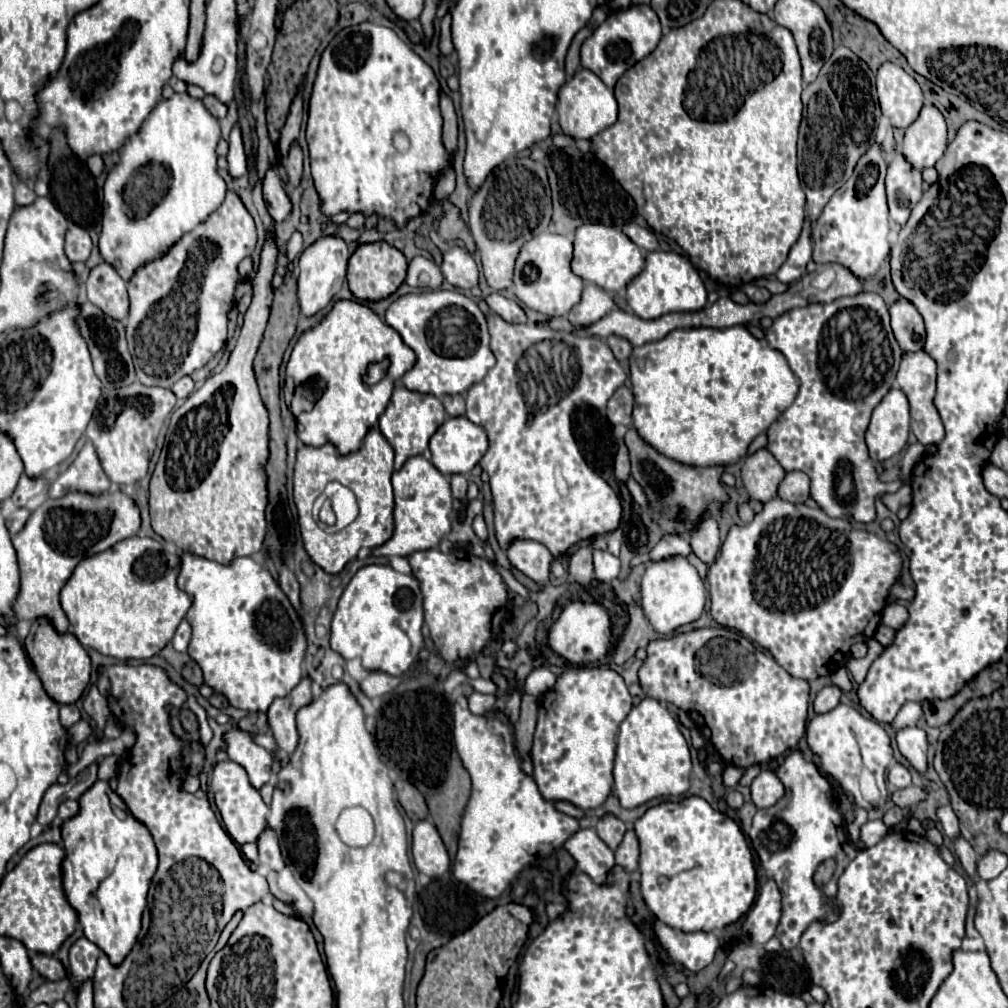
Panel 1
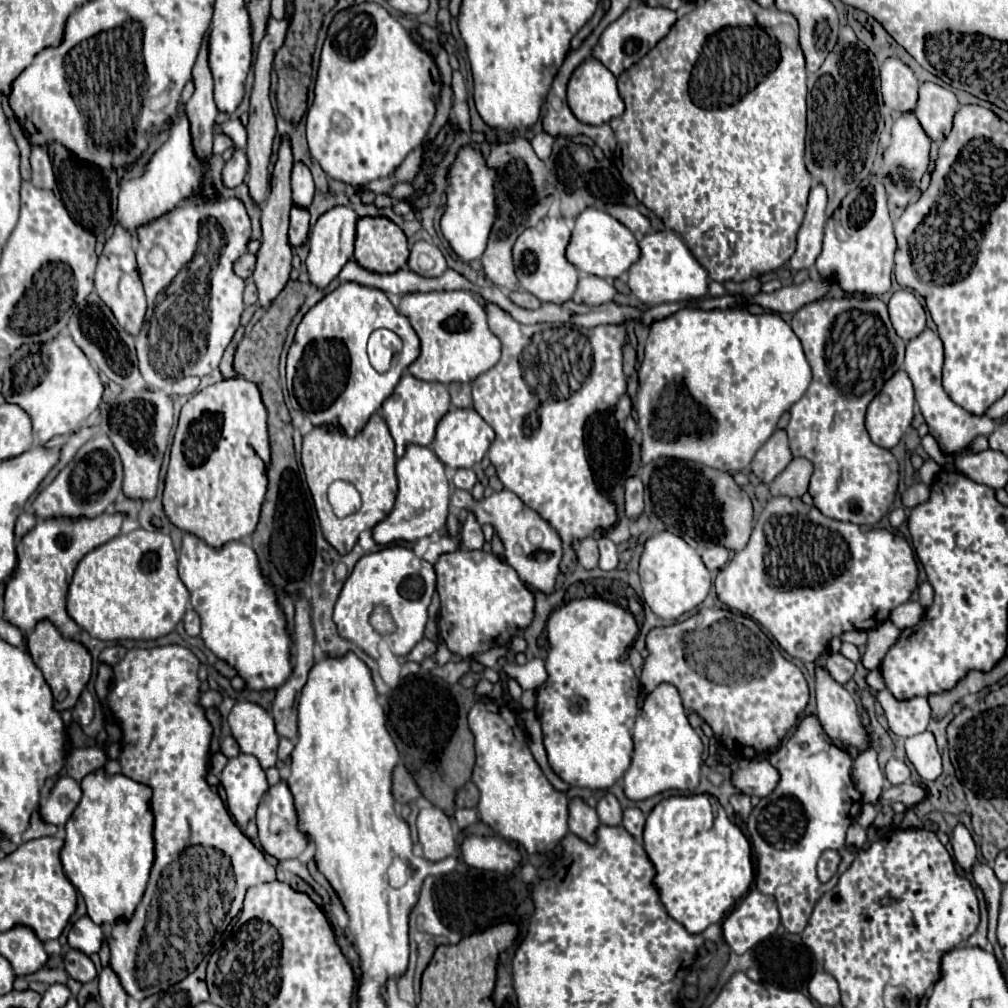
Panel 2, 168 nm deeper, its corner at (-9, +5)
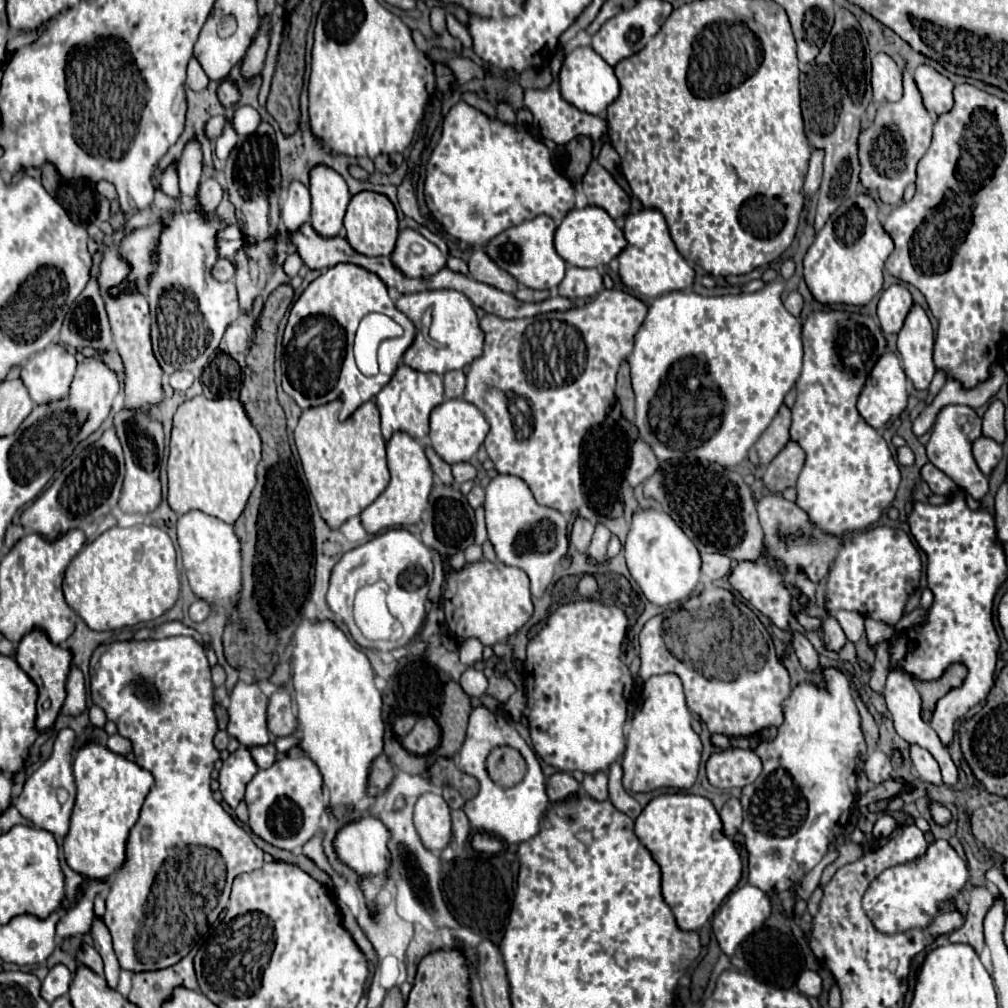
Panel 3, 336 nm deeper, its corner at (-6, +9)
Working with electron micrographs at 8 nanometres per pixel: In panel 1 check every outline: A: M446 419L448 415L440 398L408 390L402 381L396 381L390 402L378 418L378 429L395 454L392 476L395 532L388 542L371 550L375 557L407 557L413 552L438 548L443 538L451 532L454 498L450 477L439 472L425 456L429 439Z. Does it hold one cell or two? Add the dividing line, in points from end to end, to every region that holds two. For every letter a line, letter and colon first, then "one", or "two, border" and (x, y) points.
A: two, border (424, 455), (413, 455), (399, 469), (394, 471)

